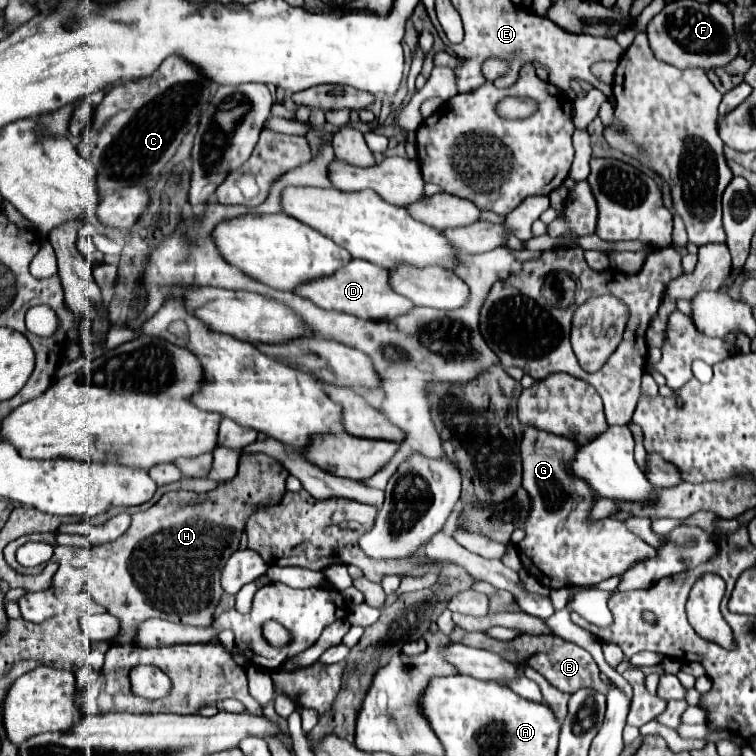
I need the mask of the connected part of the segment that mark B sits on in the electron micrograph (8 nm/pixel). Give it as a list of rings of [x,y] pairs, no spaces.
[[[455,628],[455,632],[451,634],[451,640],[461,642],[465,646],[473,646],[473,648],[485,648],[493,654],[515,654],[519,664],[537,670],[539,674],[543,674],[549,680],[551,686],[555,686],[557,690],[567,692],[567,694],[575,694],[581,688],[591,688],[591,690],[605,694],[605,688],[607,688],[599,678],[600,670],[595,664],[593,656],[585,648],[581,648],[573,642],[567,642],[563,638],[551,636],[551,634],[523,634],[523,636],[517,636],[515,640],[503,642],[503,640],[491,638],[485,632],[467,632],[463,628]]]

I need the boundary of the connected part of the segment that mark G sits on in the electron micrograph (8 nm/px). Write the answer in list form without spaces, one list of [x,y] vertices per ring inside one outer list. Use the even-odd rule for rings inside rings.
[[[525,428],[521,440],[521,458],[523,458],[523,488],[531,498],[529,514],[523,522],[525,538],[517,544],[519,558],[529,574],[533,574],[547,588],[567,588],[567,586],[593,586],[611,576],[617,576],[637,562],[645,562],[657,556],[657,550],[635,536],[625,520],[619,518],[599,518],[591,520],[591,510],[597,500],[597,492],[585,480],[579,480],[571,474],[571,460],[581,444],[575,438],[557,436],[539,428]]]

